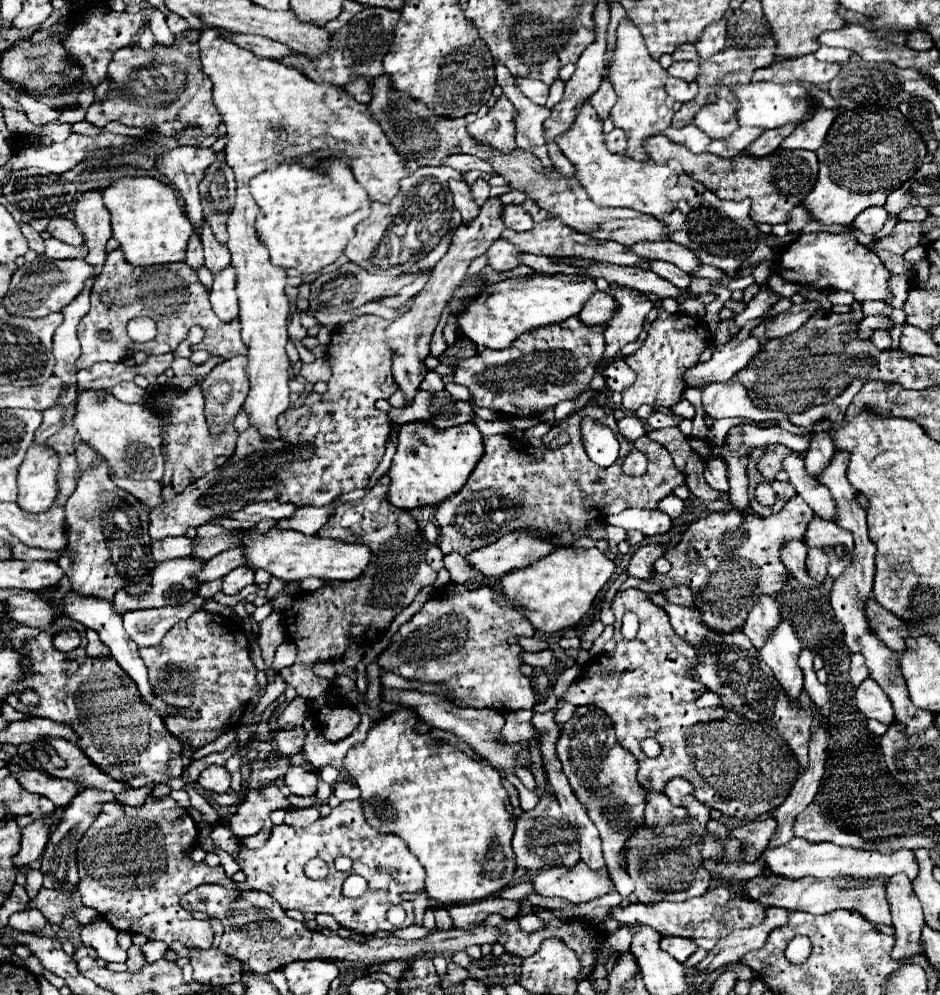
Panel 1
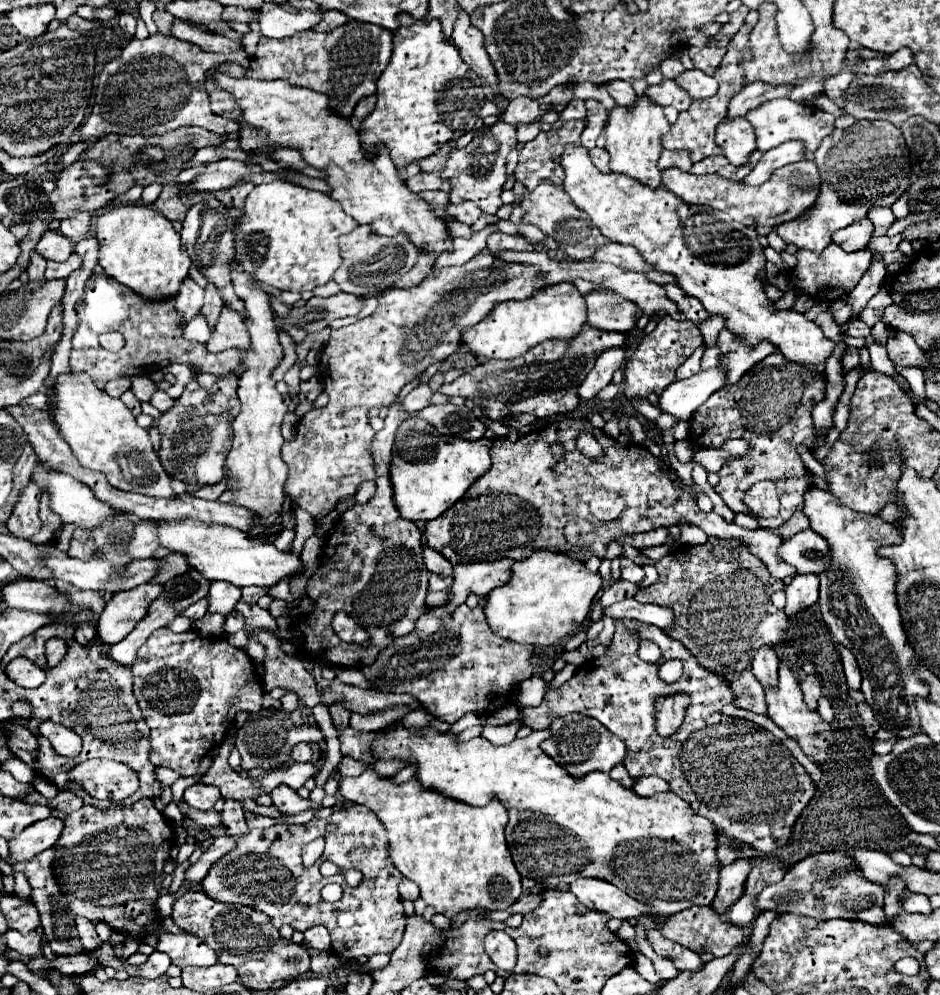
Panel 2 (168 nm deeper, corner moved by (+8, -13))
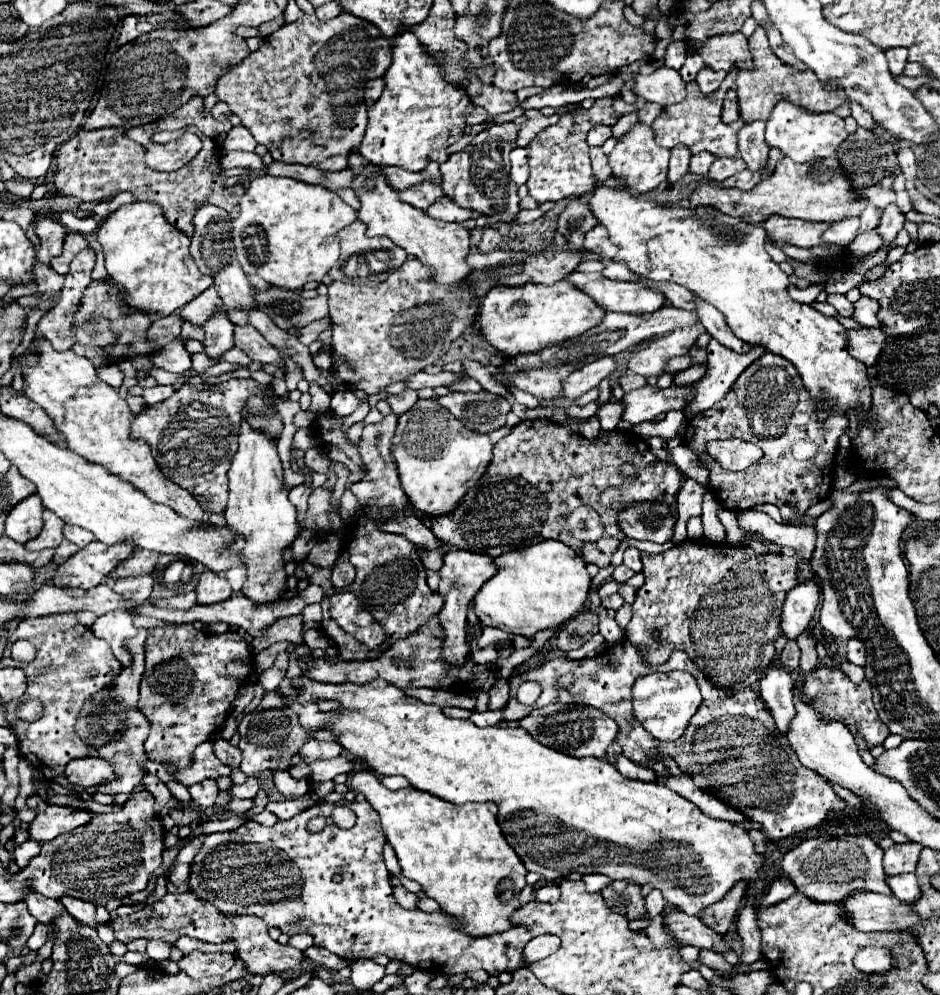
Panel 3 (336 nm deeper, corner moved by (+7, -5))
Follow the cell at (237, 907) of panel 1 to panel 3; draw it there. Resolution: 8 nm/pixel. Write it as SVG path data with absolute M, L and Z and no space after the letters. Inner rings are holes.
M182 892L182 894L166 894L162 900L158 900L152 906L144 906L142 910L116 918L108 922L114 928L114 934L120 942L128 944L136 938L160 938L170 944L178 936L190 936L190 938L200 938L204 942L226 942L226 940L236 940L238 950L236 956L244 962L246 970L256 974L256 976L266 976L266 974L282 974L282 972L300 972L302 970L302 960L304 952L298 948L292 948L290 944L280 944L270 938L268 926L264 924L262 918L258 916L246 916L246 914L222 914L214 904L208 900L198 900L194 892ZM162 928L162 930L154 930Z

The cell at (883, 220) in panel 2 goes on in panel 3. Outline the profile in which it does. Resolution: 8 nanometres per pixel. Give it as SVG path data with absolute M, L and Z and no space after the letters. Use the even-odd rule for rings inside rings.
M868 202L862 216L860 216L860 230L874 230L878 226L880 216L882 216L882 210Z

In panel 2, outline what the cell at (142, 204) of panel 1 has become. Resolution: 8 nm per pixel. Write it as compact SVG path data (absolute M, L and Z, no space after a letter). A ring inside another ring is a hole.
M111 206L97 218L95 238L99 242L99 266L103 274L131 288L145 300L169 300L179 294L179 286L189 276L191 260L181 246L181 238L173 224L161 212L141 206Z

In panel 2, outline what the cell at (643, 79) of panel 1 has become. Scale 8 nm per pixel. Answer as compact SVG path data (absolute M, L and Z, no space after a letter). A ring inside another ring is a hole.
M645 96L637 98L635 110L627 110L623 106L613 108L609 114L609 122L605 126L607 134L607 150L611 156L611 172L625 174L649 188L659 188L661 184L661 170L657 168L657 160L661 156L661 136L669 132L669 122L663 116L663 108L659 104L653 104L651 100L645 100Z

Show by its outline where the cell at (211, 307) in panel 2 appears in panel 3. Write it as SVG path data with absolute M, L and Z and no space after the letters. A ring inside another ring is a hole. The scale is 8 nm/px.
M216 310L212 314L212 318L208 318L208 322L204 322L204 346L206 346L206 354L210 358L218 358L222 352L230 350L232 344L232 330L234 324L230 322L228 314L224 310Z

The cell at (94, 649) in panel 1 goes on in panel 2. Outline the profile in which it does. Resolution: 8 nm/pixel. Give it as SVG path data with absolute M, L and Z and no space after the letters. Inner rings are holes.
M81 622L81 624L77 626L77 630L75 630L75 638L77 638L77 642L87 644L89 640L95 638L95 626L93 626L91 622Z

